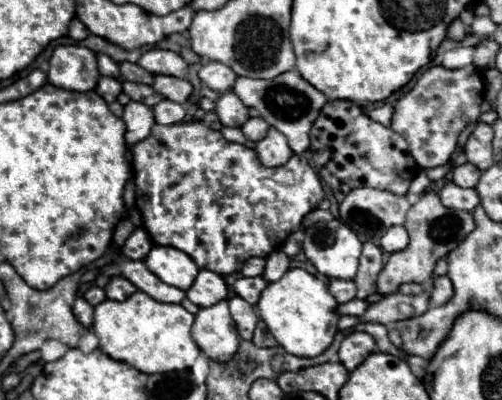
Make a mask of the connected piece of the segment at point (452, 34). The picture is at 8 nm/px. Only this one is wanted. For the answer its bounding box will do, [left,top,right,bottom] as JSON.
[447,19,469,41]

